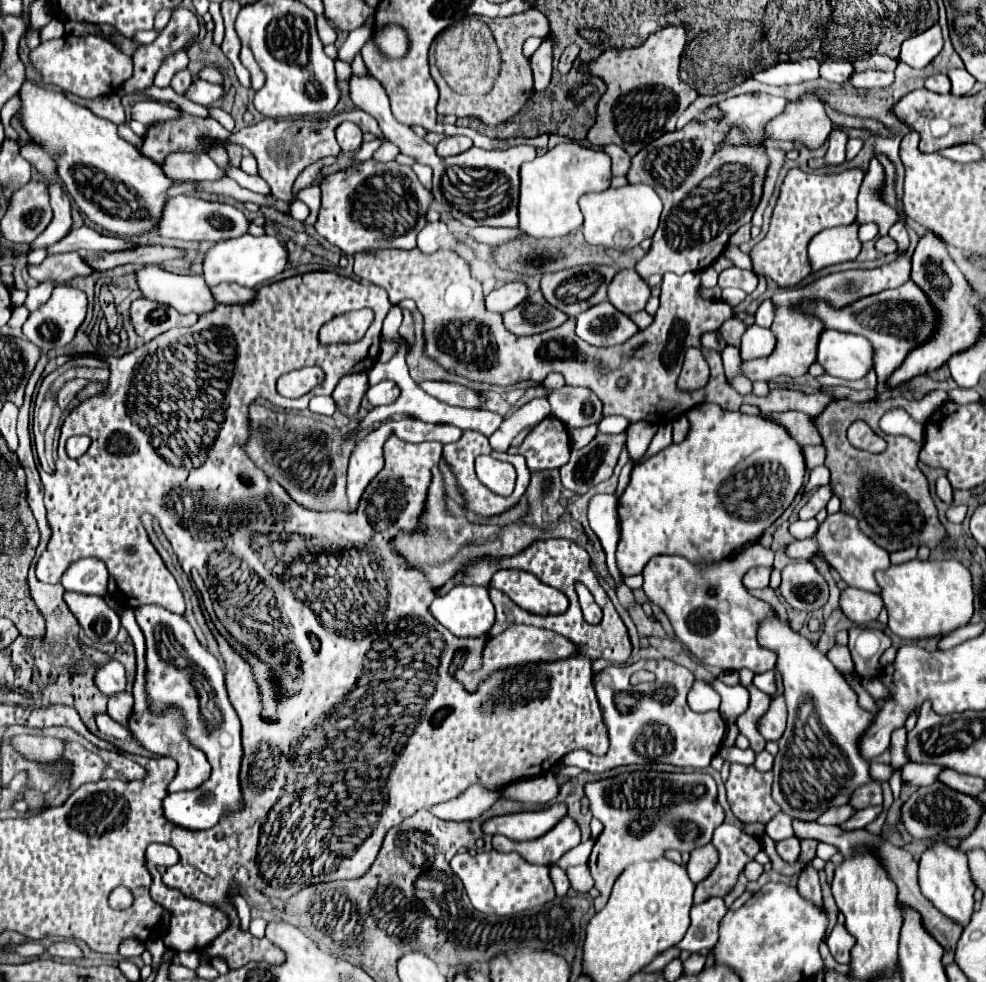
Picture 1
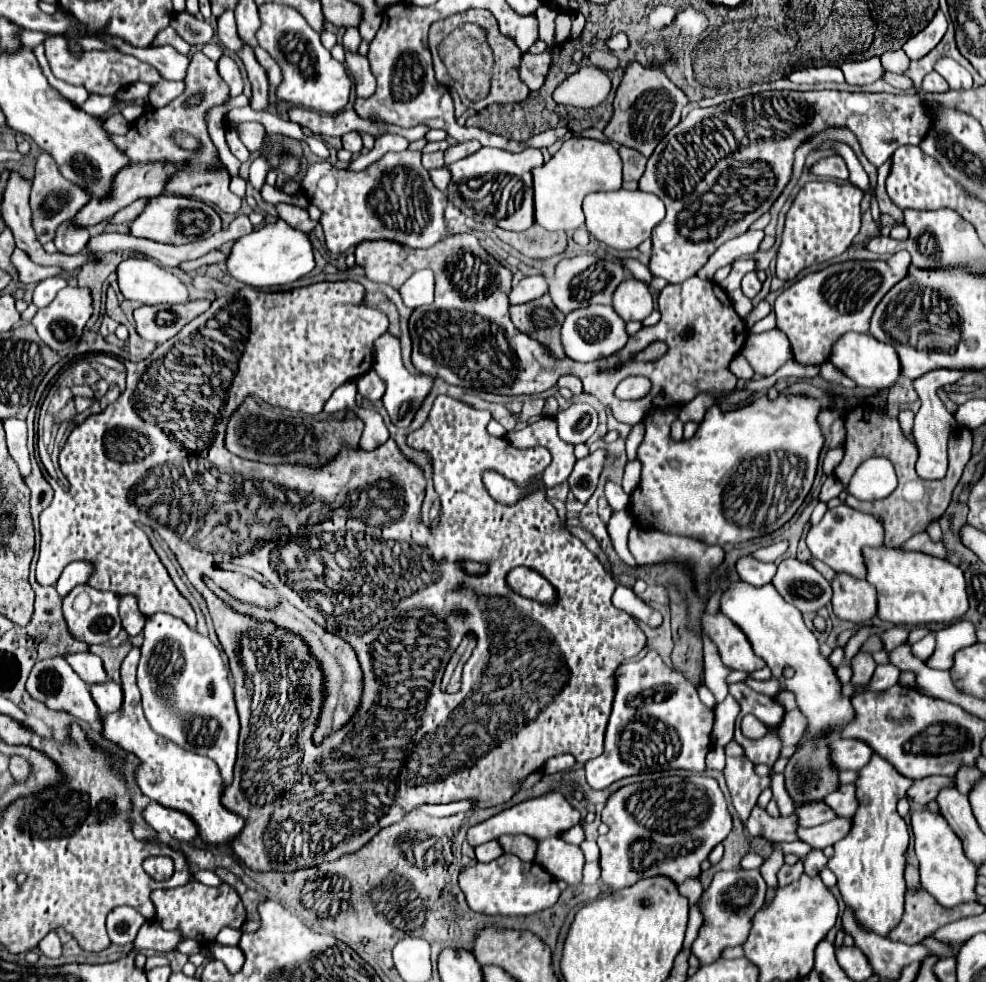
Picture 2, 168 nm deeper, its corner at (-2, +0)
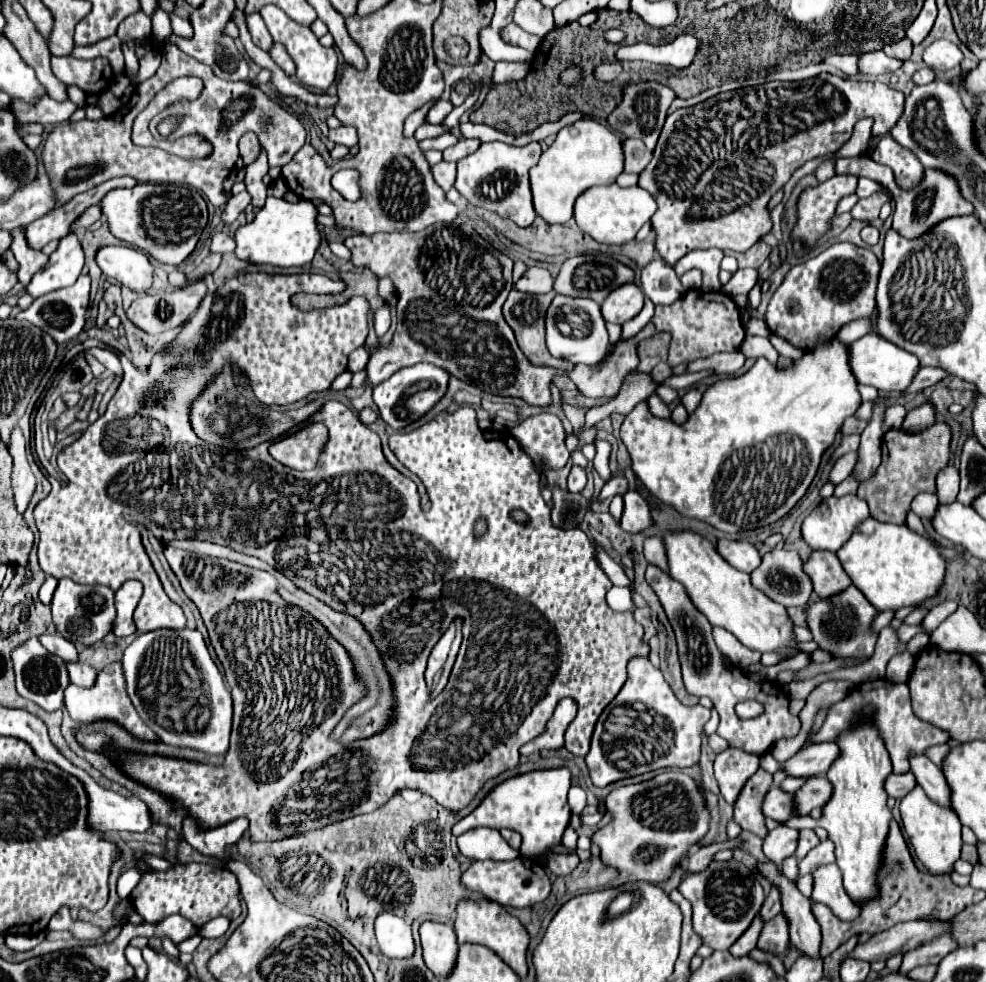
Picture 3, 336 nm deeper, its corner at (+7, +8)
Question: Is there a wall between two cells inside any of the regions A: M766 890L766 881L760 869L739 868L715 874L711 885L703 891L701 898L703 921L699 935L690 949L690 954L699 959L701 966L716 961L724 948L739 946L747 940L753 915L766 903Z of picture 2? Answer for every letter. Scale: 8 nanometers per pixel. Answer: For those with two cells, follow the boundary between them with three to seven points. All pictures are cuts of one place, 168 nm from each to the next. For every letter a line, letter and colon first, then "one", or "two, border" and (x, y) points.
A: one

